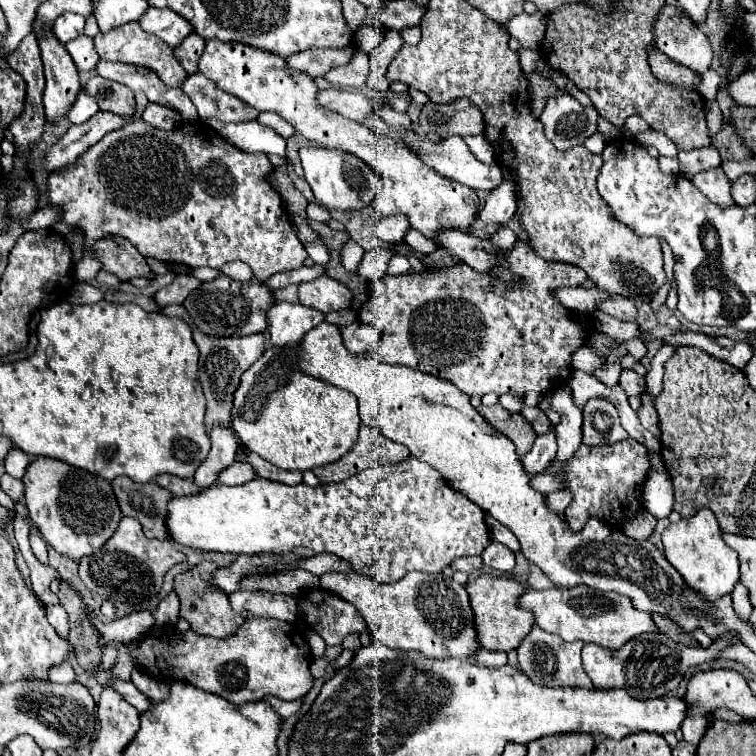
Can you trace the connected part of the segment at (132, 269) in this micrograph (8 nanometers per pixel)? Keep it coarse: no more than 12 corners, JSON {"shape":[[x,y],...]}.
{"shape":[[101,239],[95,253],[103,269],[123,281],[155,279],[145,257],[127,239]]}

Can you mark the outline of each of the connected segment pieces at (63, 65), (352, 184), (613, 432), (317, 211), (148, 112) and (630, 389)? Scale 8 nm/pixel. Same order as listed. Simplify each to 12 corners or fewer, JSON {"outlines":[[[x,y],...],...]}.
{"outlines":[[[51,29],[37,35],[45,67],[43,105],[63,117],[79,93],[77,67]],[[327,147],[299,151],[327,209],[363,211],[381,191],[371,165]],[[589,399],[583,407],[583,443],[627,439],[615,405]],[[317,203],[307,205],[307,215],[313,221],[331,219],[329,211]],[[157,103],[145,107],[141,119],[159,129],[181,121],[175,111]],[[623,369],[619,385],[627,395],[641,395],[645,379]]]}

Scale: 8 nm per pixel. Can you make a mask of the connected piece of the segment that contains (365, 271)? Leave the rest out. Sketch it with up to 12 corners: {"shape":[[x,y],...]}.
{"shape":[[393,247],[363,255],[357,275],[381,279],[393,257]]}

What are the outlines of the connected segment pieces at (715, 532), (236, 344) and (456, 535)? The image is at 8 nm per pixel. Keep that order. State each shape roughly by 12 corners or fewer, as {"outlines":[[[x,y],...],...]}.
{"outlines":[[[709,507],[671,523],[669,563],[707,601],[733,591],[737,553]],[[183,305],[161,309],[193,329],[205,427],[231,427],[241,375],[263,355],[265,333],[209,337]],[[417,457],[173,497],[177,545],[333,553],[375,583],[491,543]]]}

